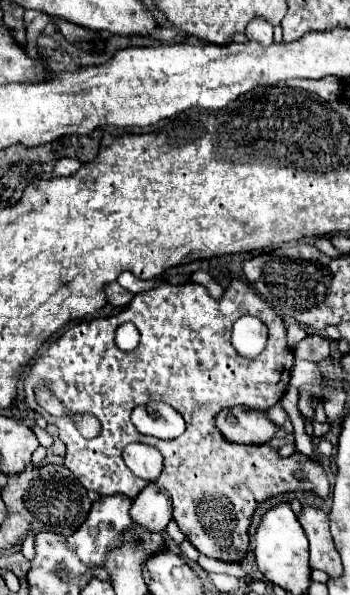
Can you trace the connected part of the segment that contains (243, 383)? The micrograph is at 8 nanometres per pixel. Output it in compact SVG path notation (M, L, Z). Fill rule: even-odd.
M234 280L224 290L222 298L216 300L208 294L208 288L198 282L186 282L186 284L162 282L152 290L136 294L134 300L120 314L110 316L110 318L90 318L84 322L78 322L70 330L66 330L60 338L52 340L50 346L40 354L40 358L30 366L24 378L24 394L32 410L44 414L48 424L58 426L60 440L66 444L66 456L64 456L66 468L70 468L76 474L76 478L84 484L84 488L94 490L102 496L122 494L134 499L148 482L132 474L132 470L126 466L122 458L122 450L132 442L142 442L142 444L158 448L164 456L164 470L160 478L156 480L156 484L170 494L172 504L174 504L174 520L178 522L180 530L186 534L186 538L196 546L200 554L206 554L210 558L218 558L224 562L236 562L248 550L248 526L250 526L250 518L258 502L274 494L296 492L296 490L312 490L318 496L328 496L330 492L330 478L320 466L320 462L314 462L300 452L292 454L290 458L280 458L278 450L274 450L268 444L262 444L262 446L230 444L216 432L216 426L214 426L214 416L222 408L230 408L230 406L270 408L274 406L274 402L278 402L288 388L292 364L294 364L294 352L286 344L286 330L284 330L282 318L248 284ZM244 314L258 316L268 326L268 332L270 332L268 348L256 360L244 360L230 346L230 328L234 320ZM124 322L134 322L136 328L140 330L140 344L132 352L122 352L114 344L116 326ZM36 384L46 384L70 414L78 412L78 414L96 416L102 426L100 434L94 440L86 440L76 430L76 424L70 416L54 418L46 414L34 400L32 388ZM149 402L166 402L172 408L176 408L186 420L186 432L174 438L172 442L160 442L158 438L142 436L130 422L130 414L135 407ZM298 470L306 474L304 480L298 480L294 476L294 472Z

